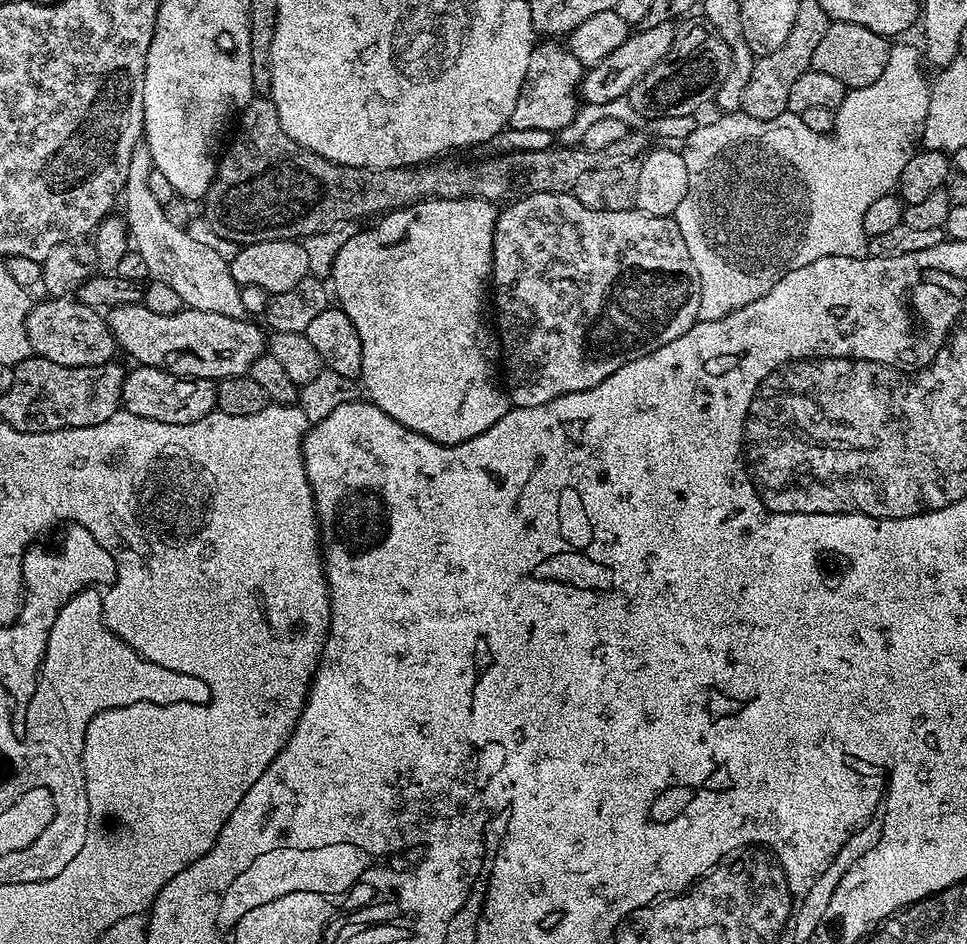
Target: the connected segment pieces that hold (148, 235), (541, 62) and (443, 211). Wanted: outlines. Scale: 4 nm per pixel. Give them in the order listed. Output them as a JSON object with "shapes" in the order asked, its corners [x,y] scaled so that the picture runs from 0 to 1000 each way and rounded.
{"shapes":[[[[143,155],[134,167],[134,180],[130,184],[126,204],[127,232],[134,243],[134,254],[140,265],[147,269],[156,291],[171,297],[188,316],[191,324],[205,328],[217,328],[217,333],[234,333],[234,337],[249,337],[253,334],[252,322],[248,319],[249,302],[242,299],[236,285],[236,276],[217,265],[217,261],[208,261],[202,252],[196,252],[193,240],[181,237],[174,230],[175,221],[159,210],[155,201],[155,184],[159,181],[155,159],[152,155]]],[[[555,46],[548,57],[548,70],[544,70],[544,83],[536,100],[536,108],[532,108],[528,135],[536,138],[569,138],[573,142],[590,137],[605,75],[604,69],[594,61],[594,57],[582,46]]],[[[494,208],[477,212],[434,212],[420,220],[394,228],[386,242],[376,242],[365,250],[361,249],[345,273],[341,305],[345,310],[346,321],[362,337],[362,341],[366,341],[366,350],[370,350],[370,362],[374,362],[374,392],[371,401],[374,404],[375,414],[376,411],[381,414],[380,423],[403,439],[407,447],[454,470],[482,468],[498,460],[498,456],[507,456],[507,451],[511,451],[511,447],[515,447],[515,443],[519,443],[519,439],[523,439],[527,431],[525,416],[519,410],[519,398],[515,393],[515,364],[507,347],[505,353],[505,347],[501,344],[501,314],[503,318],[503,306],[509,290],[509,257],[514,228],[514,217]]]]}

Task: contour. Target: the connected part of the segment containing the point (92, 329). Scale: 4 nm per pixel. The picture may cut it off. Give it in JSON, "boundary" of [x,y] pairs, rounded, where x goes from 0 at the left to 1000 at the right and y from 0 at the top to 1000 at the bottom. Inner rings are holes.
{"boundary":[[[46,316],[42,322],[41,319],[34,321],[25,344],[34,374],[52,383],[60,383],[60,388],[84,390],[111,386],[119,378],[116,376],[122,373],[111,338],[100,327],[78,316]]]}

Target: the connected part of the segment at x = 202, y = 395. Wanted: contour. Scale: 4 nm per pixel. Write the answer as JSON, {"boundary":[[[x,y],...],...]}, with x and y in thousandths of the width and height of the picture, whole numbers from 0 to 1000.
{"boundary":[[[150,386],[138,389],[129,397],[124,426],[127,435],[143,439],[159,447],[195,449],[213,443],[223,432],[223,407],[218,403],[201,403],[196,398],[181,398],[166,390]]]}

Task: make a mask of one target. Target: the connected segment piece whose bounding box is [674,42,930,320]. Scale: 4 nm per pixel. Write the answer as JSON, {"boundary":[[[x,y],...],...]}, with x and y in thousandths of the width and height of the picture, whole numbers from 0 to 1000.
{"boundary":[[[935,44],[923,46],[920,50],[920,61],[916,61],[916,74],[912,74],[908,87],[900,91],[891,91],[874,96],[873,107],[863,115],[865,136],[859,142],[847,144],[842,138],[837,138],[834,129],[829,129],[826,121],[813,118],[799,127],[785,127],[769,122],[768,118],[756,121],[741,122],[741,127],[720,136],[711,144],[711,149],[705,156],[705,164],[709,172],[709,189],[711,200],[709,210],[701,218],[697,227],[699,237],[705,244],[705,252],[709,256],[709,265],[714,265],[714,273],[718,278],[718,286],[722,286],[722,299],[724,300],[724,323],[722,333],[724,339],[741,339],[751,337],[759,328],[767,328],[767,324],[776,324],[776,320],[784,320],[800,299],[805,299],[817,286],[825,286],[825,282],[838,282],[838,278],[846,278],[846,273],[858,273],[859,271],[892,271],[896,267],[896,251],[891,231],[896,221],[908,210],[919,207],[926,200],[933,179],[937,172],[949,159],[949,149],[958,129],[959,112],[962,96],[962,85],[956,82],[957,73],[953,71],[953,55],[950,50],[942,51]]]}

